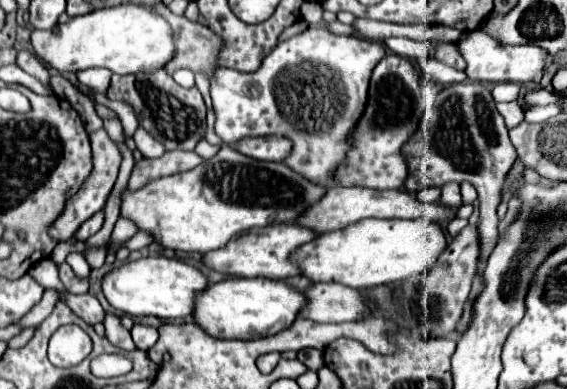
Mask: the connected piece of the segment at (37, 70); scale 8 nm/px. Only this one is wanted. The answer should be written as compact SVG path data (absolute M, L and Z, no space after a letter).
M26 49L18 51L16 63L22 65L22 69L24 69L26 73L34 75L34 77L40 79L46 87L50 87L50 85L48 85L48 69L46 69L46 65L44 65L44 63L34 55L34 53L30 53L30 51L26 51Z

